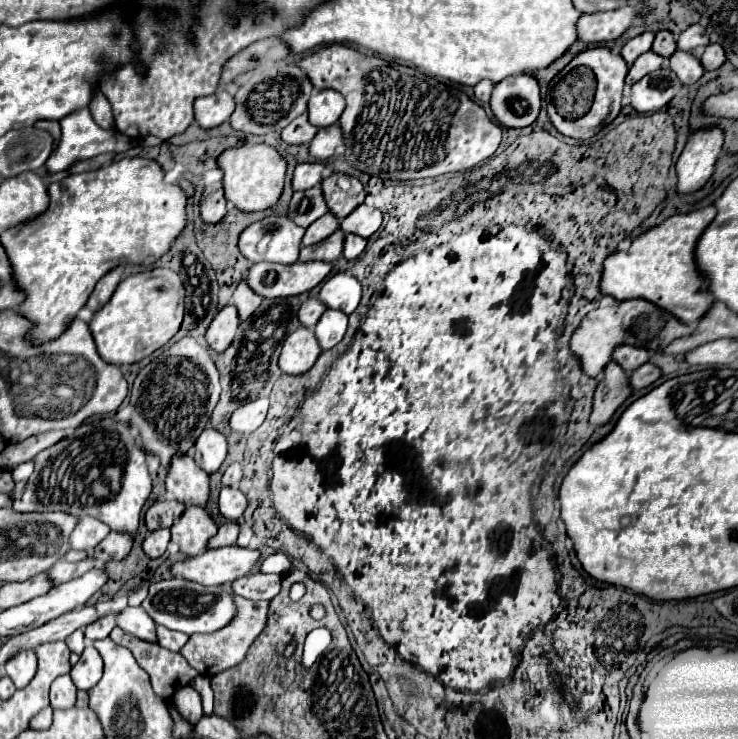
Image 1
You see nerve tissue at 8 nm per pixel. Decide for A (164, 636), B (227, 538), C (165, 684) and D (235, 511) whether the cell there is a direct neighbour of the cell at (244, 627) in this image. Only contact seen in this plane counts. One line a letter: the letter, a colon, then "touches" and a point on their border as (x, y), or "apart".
A: touches (184, 644)
B: apart
C: touches (188, 662)
D: apart

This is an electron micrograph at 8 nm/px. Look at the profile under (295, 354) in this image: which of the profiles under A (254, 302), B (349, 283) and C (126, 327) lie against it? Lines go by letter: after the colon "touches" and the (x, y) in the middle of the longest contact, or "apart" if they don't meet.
A: apart
B: apart
C: apart

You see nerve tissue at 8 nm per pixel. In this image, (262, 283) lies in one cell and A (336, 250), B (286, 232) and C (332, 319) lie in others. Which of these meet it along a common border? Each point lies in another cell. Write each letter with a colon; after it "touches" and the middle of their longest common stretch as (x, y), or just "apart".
A: touches (316, 260)
B: touches (275, 262)
C: apart

